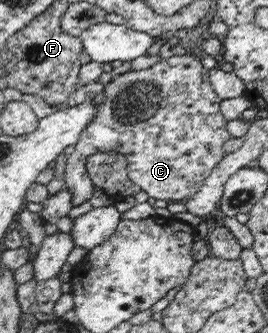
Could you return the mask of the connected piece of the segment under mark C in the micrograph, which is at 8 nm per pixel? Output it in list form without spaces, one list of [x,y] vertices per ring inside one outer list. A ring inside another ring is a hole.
[[[190,53],[159,60],[147,69],[128,70],[111,80],[105,87],[105,101],[100,105],[96,118],[82,133],[76,150],[66,159],[65,189],[71,192],[73,207],[91,199],[95,185],[89,180],[85,159],[97,151],[113,147],[120,151],[125,161],[128,178],[153,199],[182,202],[199,191],[203,182],[212,174],[217,164],[226,156],[224,145],[232,137],[227,131],[227,120],[220,110],[222,99],[215,94],[210,72],[201,66]]]

